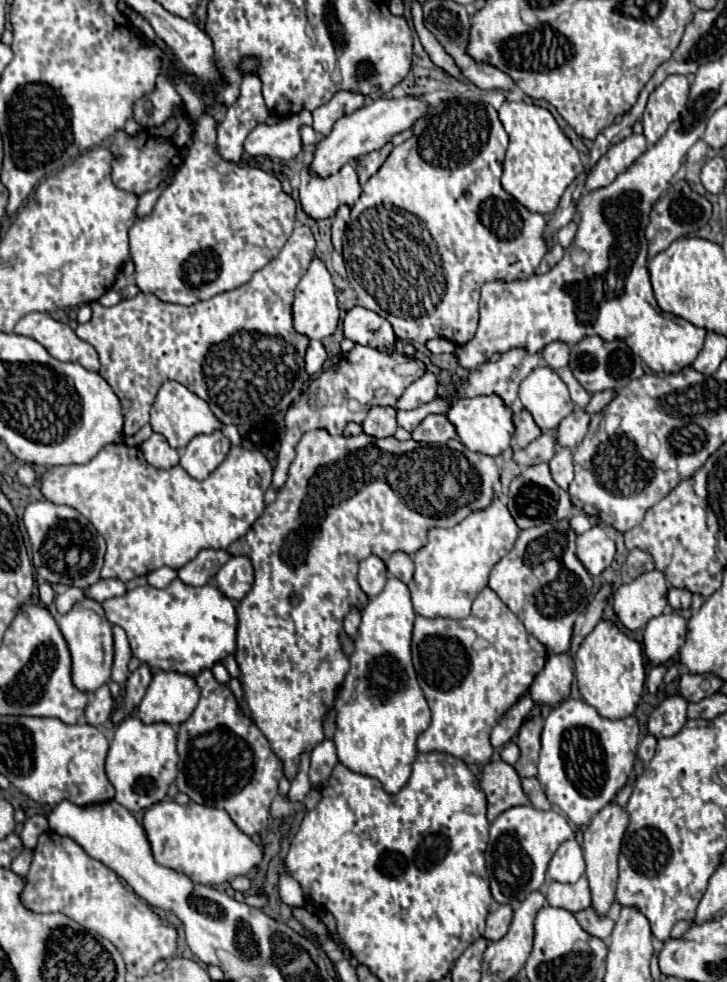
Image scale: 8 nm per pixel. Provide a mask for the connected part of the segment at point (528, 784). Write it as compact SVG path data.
M531 777L531 779L523 779L521 783L523 783L523 791L525 791L525 795L529 797L529 801L531 801L531 805L533 805L535 809L549 811L549 809L553 807L553 805L547 801L541 783L539 783L535 777Z

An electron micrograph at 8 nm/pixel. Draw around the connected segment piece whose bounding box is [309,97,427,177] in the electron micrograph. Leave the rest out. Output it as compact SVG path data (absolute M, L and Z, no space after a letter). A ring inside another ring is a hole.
M417 97L369 101L365 107L361 107L361 111L341 117L333 125L333 131L327 137L317 139L315 151L313 151L313 161L309 165L309 173L315 177L335 175L351 159L357 159L361 155L381 149L387 141L391 141L393 135L409 129L421 115L425 115L425 111L427 111L427 105L423 101L419 101Z

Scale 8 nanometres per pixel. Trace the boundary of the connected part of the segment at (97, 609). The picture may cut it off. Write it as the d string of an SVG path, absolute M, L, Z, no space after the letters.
M83 599L61 617L59 629L69 645L71 659L73 659L73 685L83 693L95 693L101 685L105 685L111 679L111 667L113 667L113 635L111 635L111 623L107 621L103 607L93 599Z

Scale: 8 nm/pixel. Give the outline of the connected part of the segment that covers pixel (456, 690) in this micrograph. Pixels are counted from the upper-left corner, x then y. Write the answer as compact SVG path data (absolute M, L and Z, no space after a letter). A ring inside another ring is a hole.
M485 587L473 601L471 615L467 619L427 619L417 617L413 629L413 665L417 671L419 685L427 697L429 709L433 713L431 725L417 739L419 751L443 751L453 757L463 759L467 765L489 763L493 747L489 743L489 733L497 719L529 689L535 675L547 661L545 647L531 637L523 623L513 615L513 611L497 597L497 593Z

